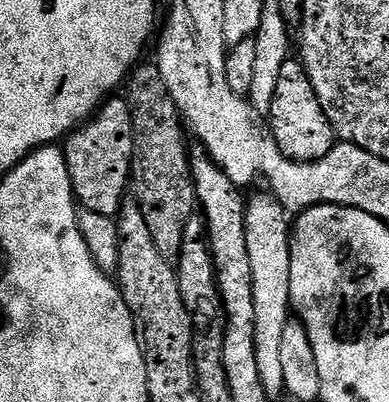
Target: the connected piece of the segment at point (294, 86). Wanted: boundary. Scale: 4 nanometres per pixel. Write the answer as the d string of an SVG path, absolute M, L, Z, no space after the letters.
M290 60L282 64L282 73L278 76L278 84L274 88L274 100L268 109L266 122L282 156L286 156L292 162L322 160L322 156L329 154L338 142L326 112L322 112L318 92L314 92L314 84L310 84L310 76L304 63L299 60Z

